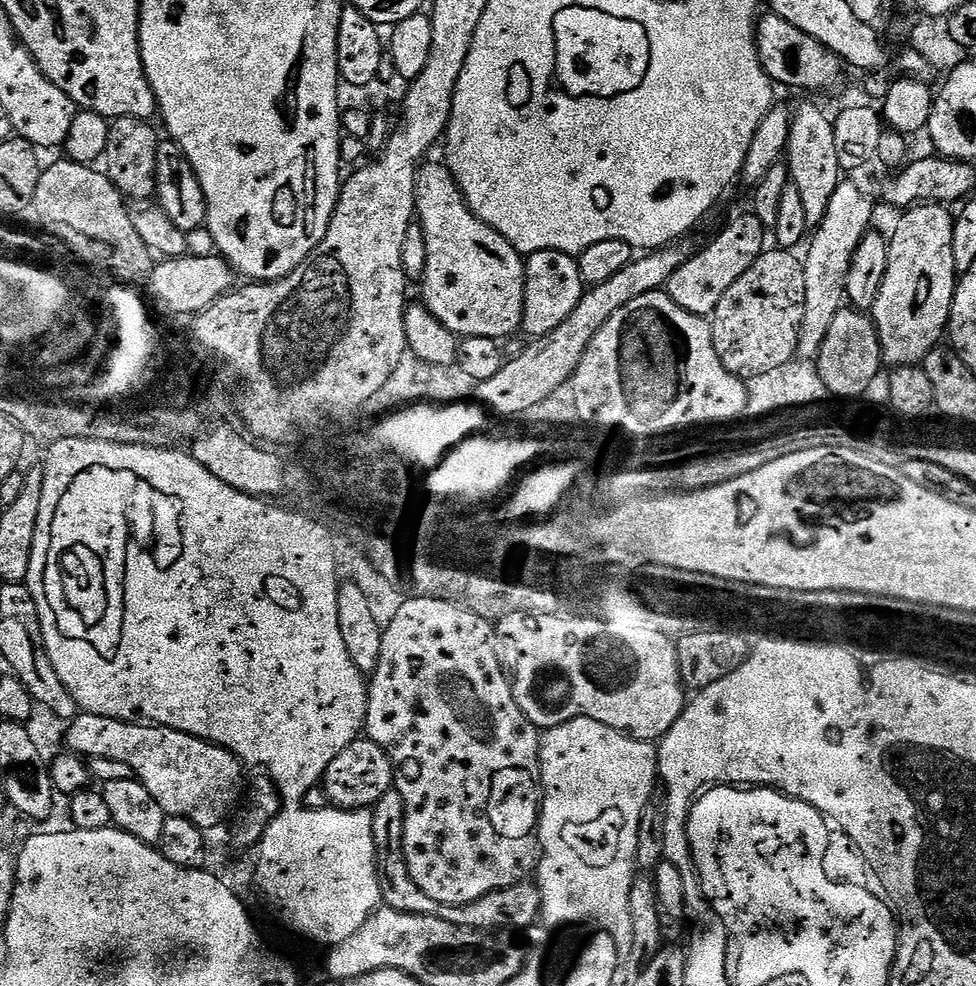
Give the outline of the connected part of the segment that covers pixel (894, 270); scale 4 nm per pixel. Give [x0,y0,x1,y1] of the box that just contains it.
[870,203,958,366]

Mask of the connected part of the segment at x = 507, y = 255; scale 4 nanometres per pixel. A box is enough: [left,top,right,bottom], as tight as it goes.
[416,166,525,342]

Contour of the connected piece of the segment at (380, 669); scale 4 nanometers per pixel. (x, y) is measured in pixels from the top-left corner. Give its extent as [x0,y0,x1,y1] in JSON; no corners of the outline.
[364,596,542,904]

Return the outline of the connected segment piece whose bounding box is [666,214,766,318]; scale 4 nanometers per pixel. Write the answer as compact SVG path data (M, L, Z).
M754 214L736 216L704 249L692 255L680 269L675 270L667 282L666 291L674 303L682 306L695 316L711 317L712 312L722 302L722 294L754 266L754 262L766 251L764 232L766 226Z

